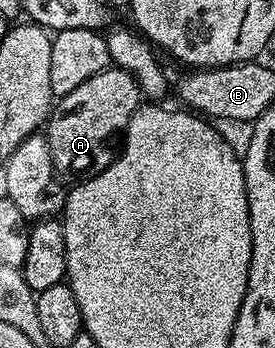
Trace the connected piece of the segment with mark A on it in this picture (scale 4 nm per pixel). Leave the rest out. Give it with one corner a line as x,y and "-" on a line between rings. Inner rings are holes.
116,66
104,68
95,74
95,78
87,78
83,86
75,86
71,94
60,97
43,132
49,140
51,158
58,173
65,175
66,172
82,181
107,170
107,166
117,159
125,127
136,114
142,100
137,79
127,70

